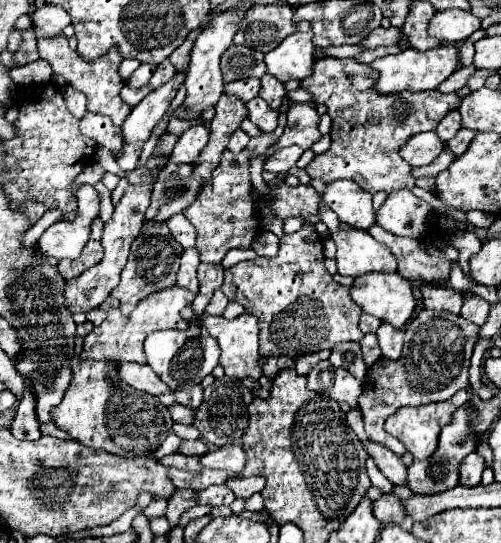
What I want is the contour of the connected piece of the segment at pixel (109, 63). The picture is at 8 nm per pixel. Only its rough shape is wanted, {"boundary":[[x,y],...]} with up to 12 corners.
{"boundary":[[64,36],[38,38],[56,74],[88,98],[88,110],[122,126],[130,106],[120,52],[84,60]]}

